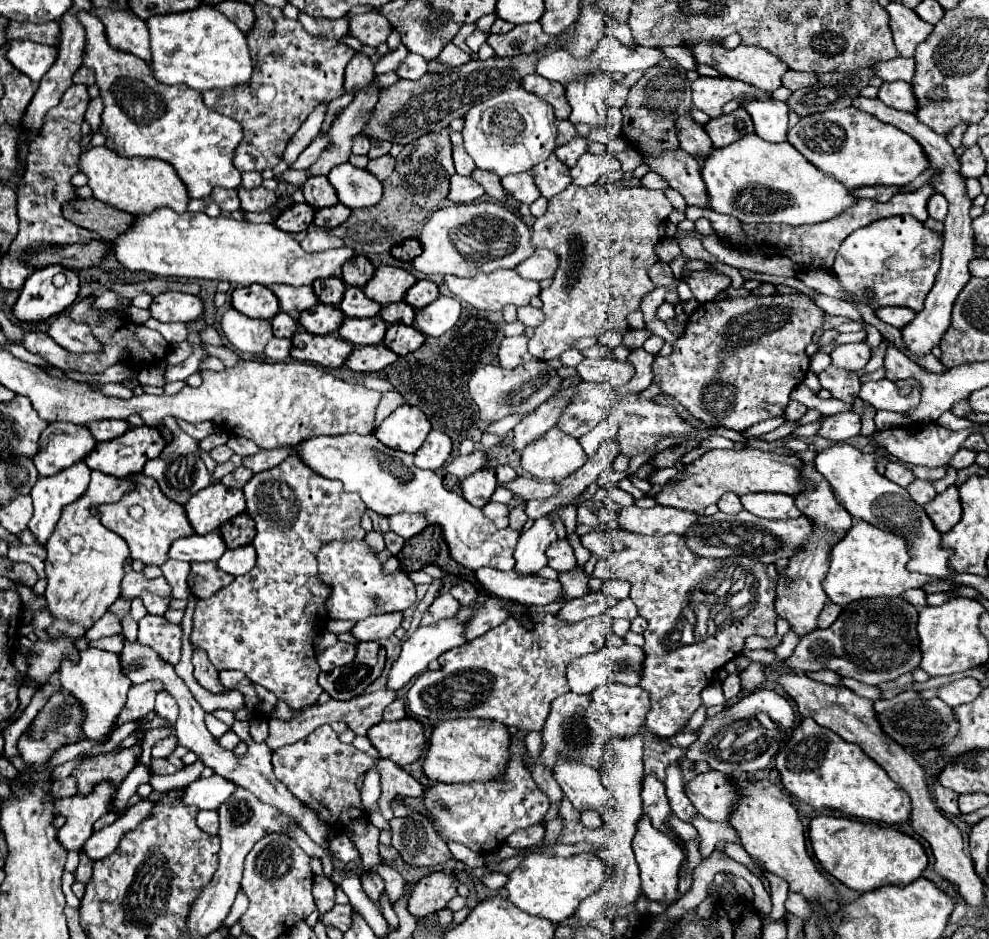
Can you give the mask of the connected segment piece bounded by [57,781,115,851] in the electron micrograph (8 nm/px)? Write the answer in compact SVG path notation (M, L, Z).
M109 781L97 783L89 795L75 795L69 799L57 799L57 813L67 817L67 823L59 829L59 839L65 849L81 849L93 833L93 823L111 811L115 797L115 785Z

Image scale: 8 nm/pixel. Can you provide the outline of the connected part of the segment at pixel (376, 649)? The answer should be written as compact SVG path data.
M367 641L357 643L357 655L353 665L343 665L333 671L319 673L319 685L331 699L349 701L361 695L367 685L371 685L381 673L385 665L385 649L379 643Z

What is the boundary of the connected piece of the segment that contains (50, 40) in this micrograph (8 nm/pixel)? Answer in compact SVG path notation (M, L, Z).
M9 23L5 29L7 37L11 39L29 39L35 43L59 47L59 23Z

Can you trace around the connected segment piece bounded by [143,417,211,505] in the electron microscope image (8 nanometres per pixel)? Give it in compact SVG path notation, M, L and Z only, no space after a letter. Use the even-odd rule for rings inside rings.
M173 417L165 419L165 427L173 433L173 443L167 445L161 451L159 457L147 461L145 467L143 467L143 473L149 475L149 477L153 477L159 483L159 487L161 487L161 491L163 491L163 495L167 499L171 499L173 503L185 505L187 499L191 499L199 489L203 489L203 487L207 487L211 483L211 475L209 475L205 463L199 457L199 441L195 441L193 437L189 437L187 433L183 433L177 427L177 421Z

